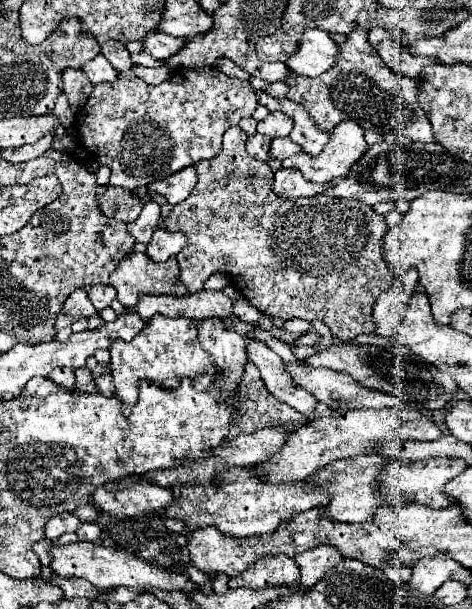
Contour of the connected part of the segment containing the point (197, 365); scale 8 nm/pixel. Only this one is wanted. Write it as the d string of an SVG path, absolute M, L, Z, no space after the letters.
M154 316L148 320L148 324L142 328L140 334L134 336L134 340L114 340L108 348L112 356L112 378L116 392L120 400L124 402L124 414L130 414L130 406L134 406L138 398L138 382L142 378L162 386L162 388L176 388L180 386L180 380L188 376L197 390L209 390L213 385L216 368L210 360L210 352L204 352L198 330L192 318L164 318Z

